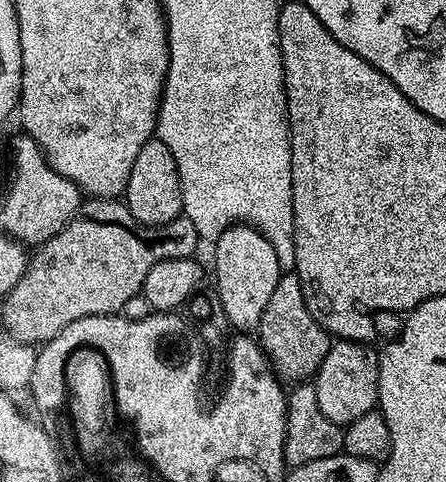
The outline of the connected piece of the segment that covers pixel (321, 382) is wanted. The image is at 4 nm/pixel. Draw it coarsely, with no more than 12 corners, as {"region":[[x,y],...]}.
{"region":[[334,339],[319,410],[342,426],[378,407],[378,349]]}

